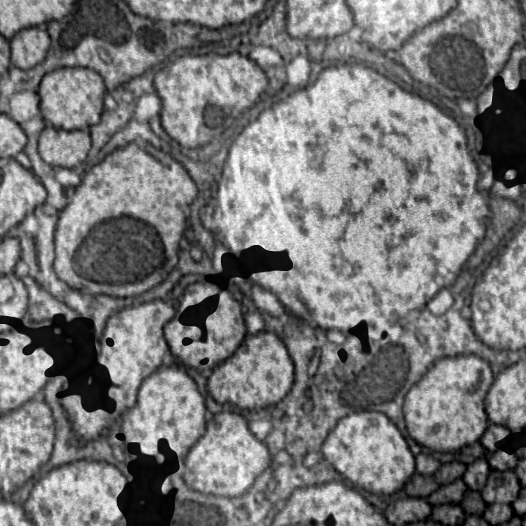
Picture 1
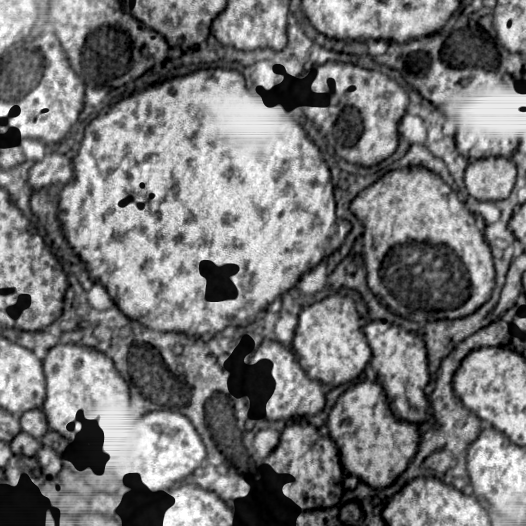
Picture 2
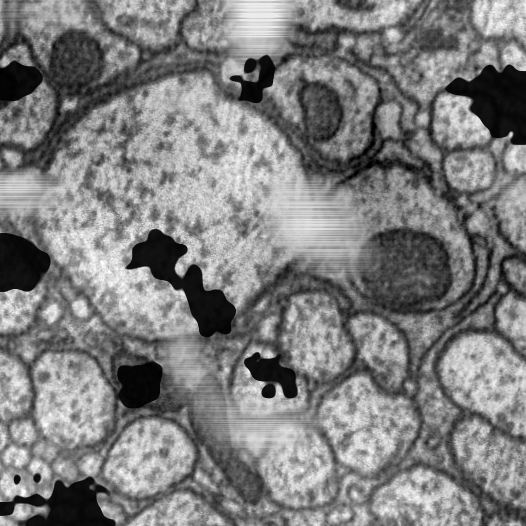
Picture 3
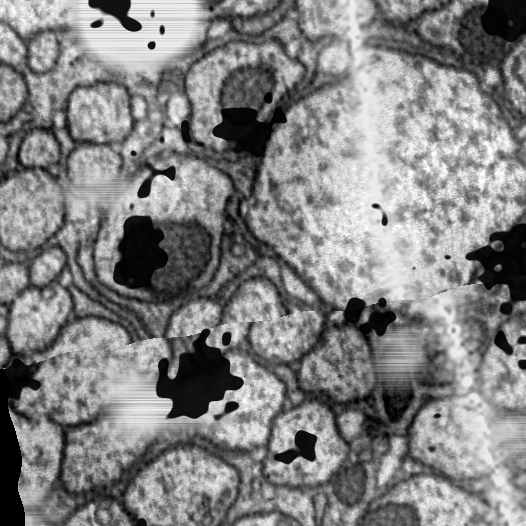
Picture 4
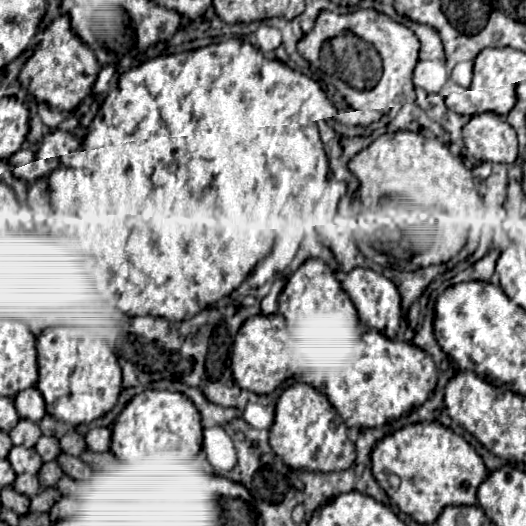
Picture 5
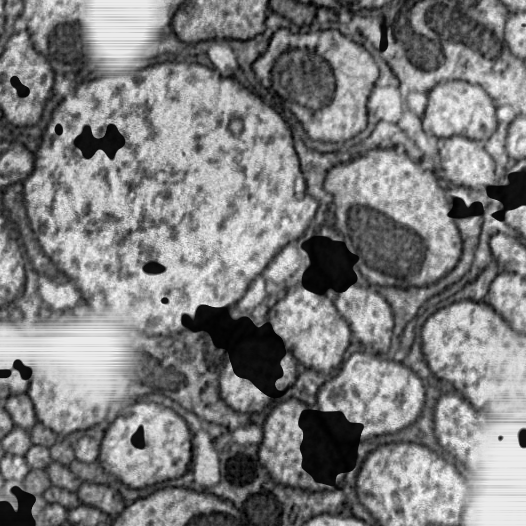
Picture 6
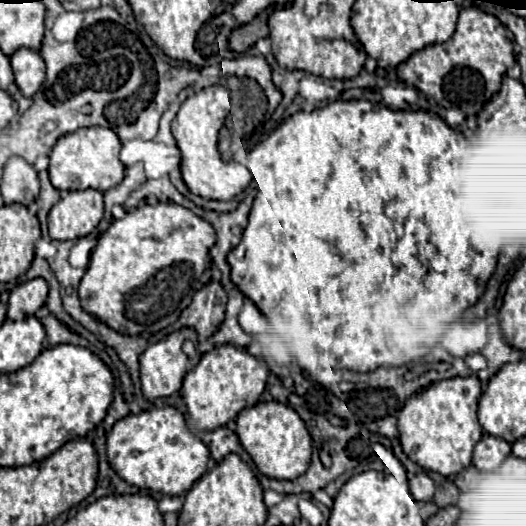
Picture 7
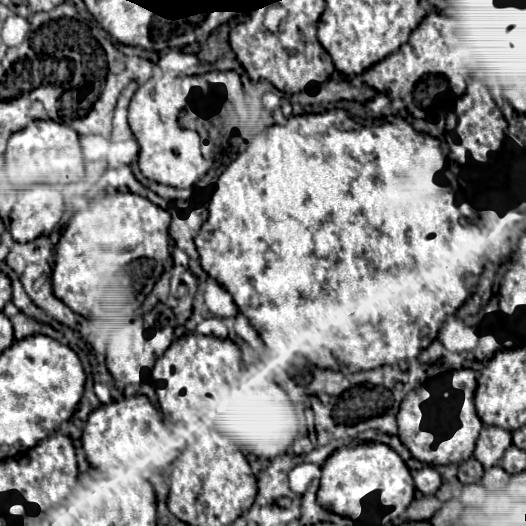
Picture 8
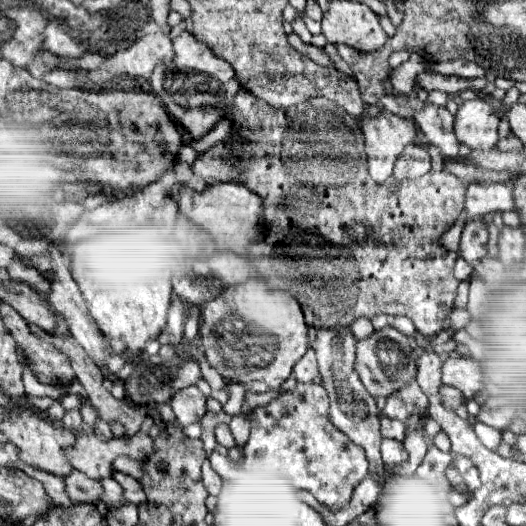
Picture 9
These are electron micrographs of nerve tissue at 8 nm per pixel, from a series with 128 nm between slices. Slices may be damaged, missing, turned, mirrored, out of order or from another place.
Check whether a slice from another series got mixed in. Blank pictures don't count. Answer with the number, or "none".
9

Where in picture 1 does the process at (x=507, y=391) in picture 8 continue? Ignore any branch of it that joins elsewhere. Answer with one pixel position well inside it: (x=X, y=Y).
(x=521, y=395)

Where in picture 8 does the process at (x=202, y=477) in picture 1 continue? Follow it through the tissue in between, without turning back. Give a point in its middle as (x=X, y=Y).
(x=212, y=484)

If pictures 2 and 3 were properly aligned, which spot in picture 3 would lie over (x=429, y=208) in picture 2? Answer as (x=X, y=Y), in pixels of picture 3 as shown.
(x=409, y=205)

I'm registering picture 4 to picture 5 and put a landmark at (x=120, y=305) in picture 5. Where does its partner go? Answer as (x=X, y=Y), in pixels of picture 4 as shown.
(x=481, y=292)

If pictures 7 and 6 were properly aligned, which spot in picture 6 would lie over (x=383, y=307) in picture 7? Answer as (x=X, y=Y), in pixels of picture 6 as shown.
(x=136, y=264)

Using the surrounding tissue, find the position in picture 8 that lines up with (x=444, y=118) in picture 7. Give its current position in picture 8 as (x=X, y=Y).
(x=412, y=129)

